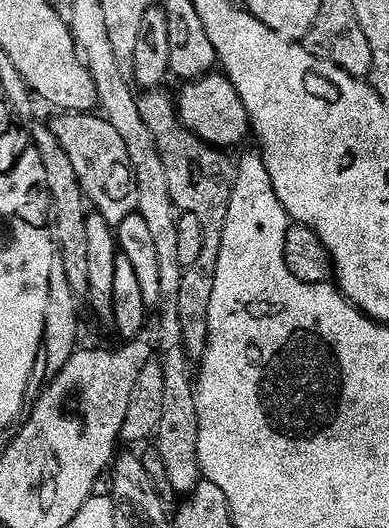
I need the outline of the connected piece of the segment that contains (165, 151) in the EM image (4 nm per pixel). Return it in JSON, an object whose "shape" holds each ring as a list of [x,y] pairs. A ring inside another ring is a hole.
{"shape":[[[146,89],[138,97],[138,110],[153,135],[166,169],[171,200],[181,214],[196,216],[203,228],[203,249],[195,264],[184,267],[179,289],[179,319],[182,325],[185,353],[193,360],[205,354],[207,332],[207,308],[211,308],[211,292],[215,292],[215,272],[219,268],[219,248],[223,244],[223,228],[227,220],[227,208],[231,204],[234,159],[229,159],[224,149],[212,146],[195,136],[181,123],[174,99],[164,94],[164,89]]]}

